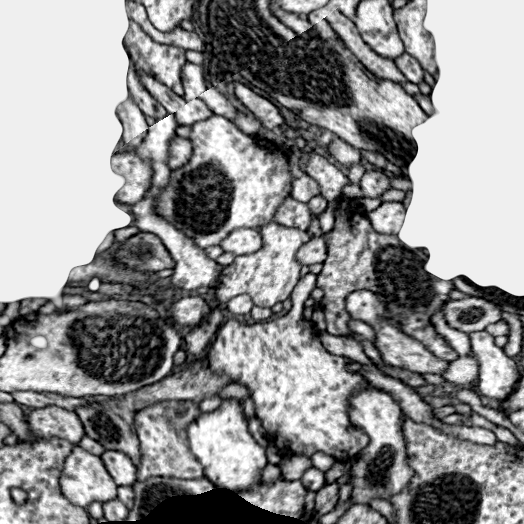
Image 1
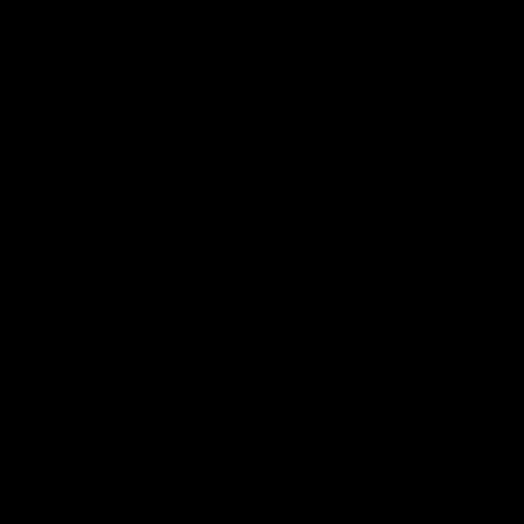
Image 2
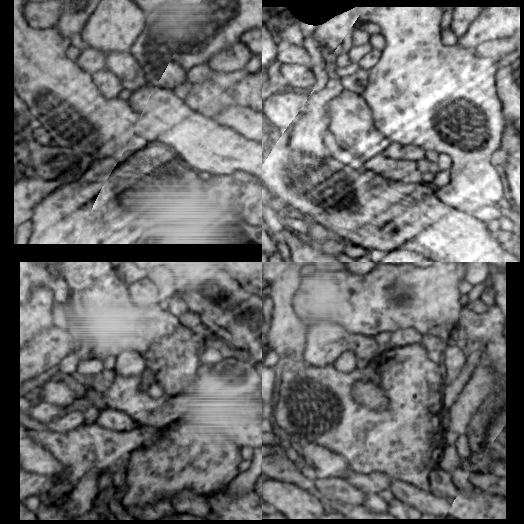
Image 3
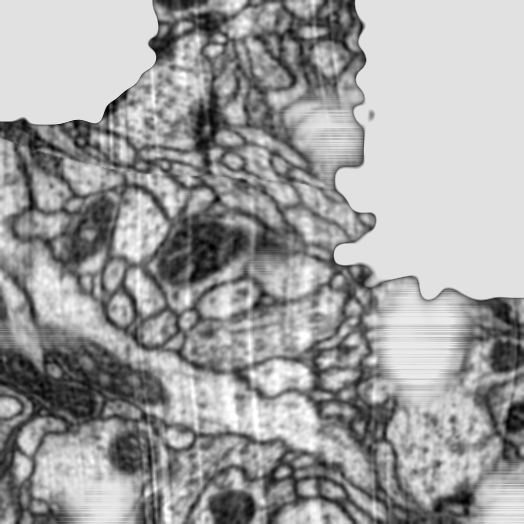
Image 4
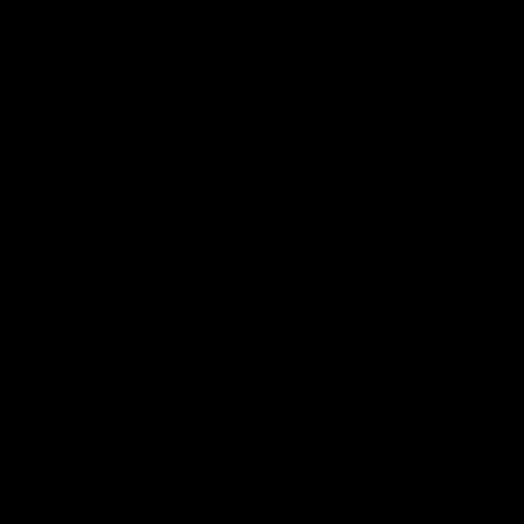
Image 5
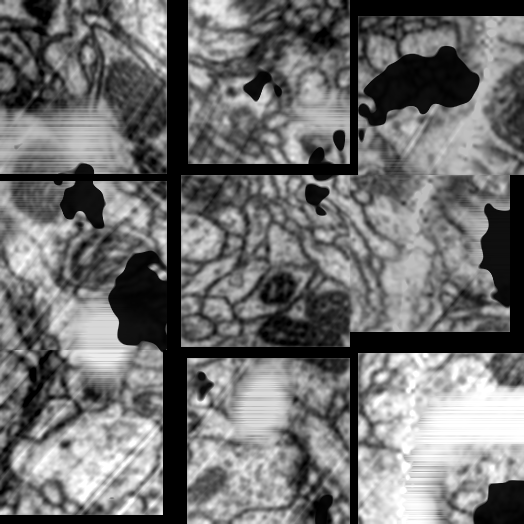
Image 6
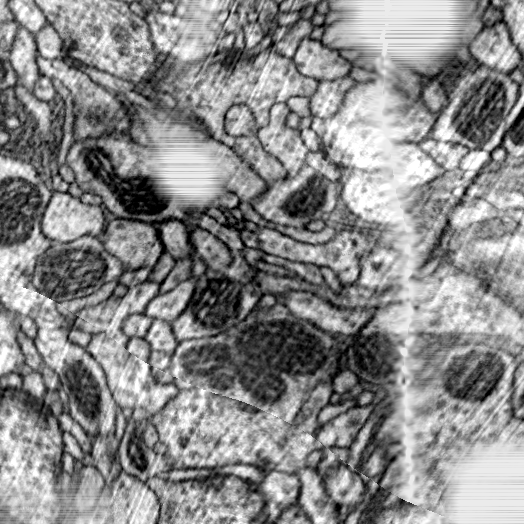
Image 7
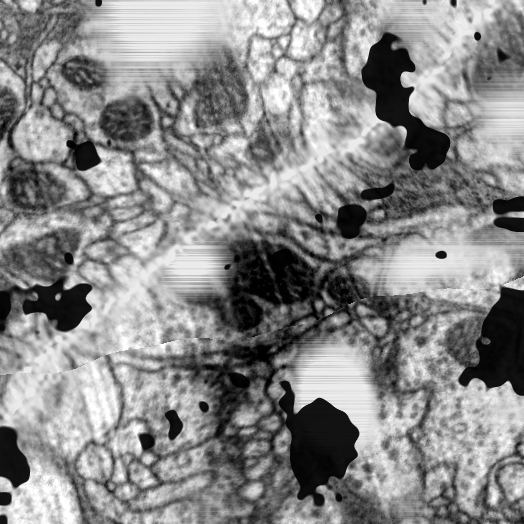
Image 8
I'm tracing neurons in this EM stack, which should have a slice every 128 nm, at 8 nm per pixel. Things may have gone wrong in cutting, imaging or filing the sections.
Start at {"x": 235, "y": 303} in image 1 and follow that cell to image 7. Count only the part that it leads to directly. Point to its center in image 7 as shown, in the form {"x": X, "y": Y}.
{"x": 342, "y": 432}

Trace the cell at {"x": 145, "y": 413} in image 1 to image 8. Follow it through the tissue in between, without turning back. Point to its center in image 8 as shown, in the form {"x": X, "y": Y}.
{"x": 218, "y": 455}

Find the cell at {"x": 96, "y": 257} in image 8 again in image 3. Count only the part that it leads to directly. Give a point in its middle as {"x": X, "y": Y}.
{"x": 109, "y": 86}

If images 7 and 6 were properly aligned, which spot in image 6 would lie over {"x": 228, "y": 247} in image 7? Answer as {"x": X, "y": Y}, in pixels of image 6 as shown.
{"x": 291, "y": 231}

